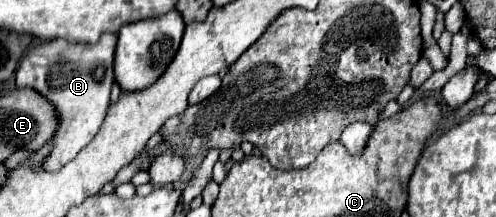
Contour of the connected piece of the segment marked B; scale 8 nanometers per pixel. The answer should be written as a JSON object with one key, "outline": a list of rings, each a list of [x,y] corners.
{"outline":[[[114,33],[102,35],[102,39],[94,45],[68,45],[64,39],[56,39],[32,47],[20,61],[16,71],[16,87],[30,87],[38,91],[54,105],[58,115],[58,129],[54,131],[50,153],[44,159],[46,171],[58,171],[68,161],[72,161],[76,153],[92,141],[98,127],[102,125],[114,83],[114,49]]]}

